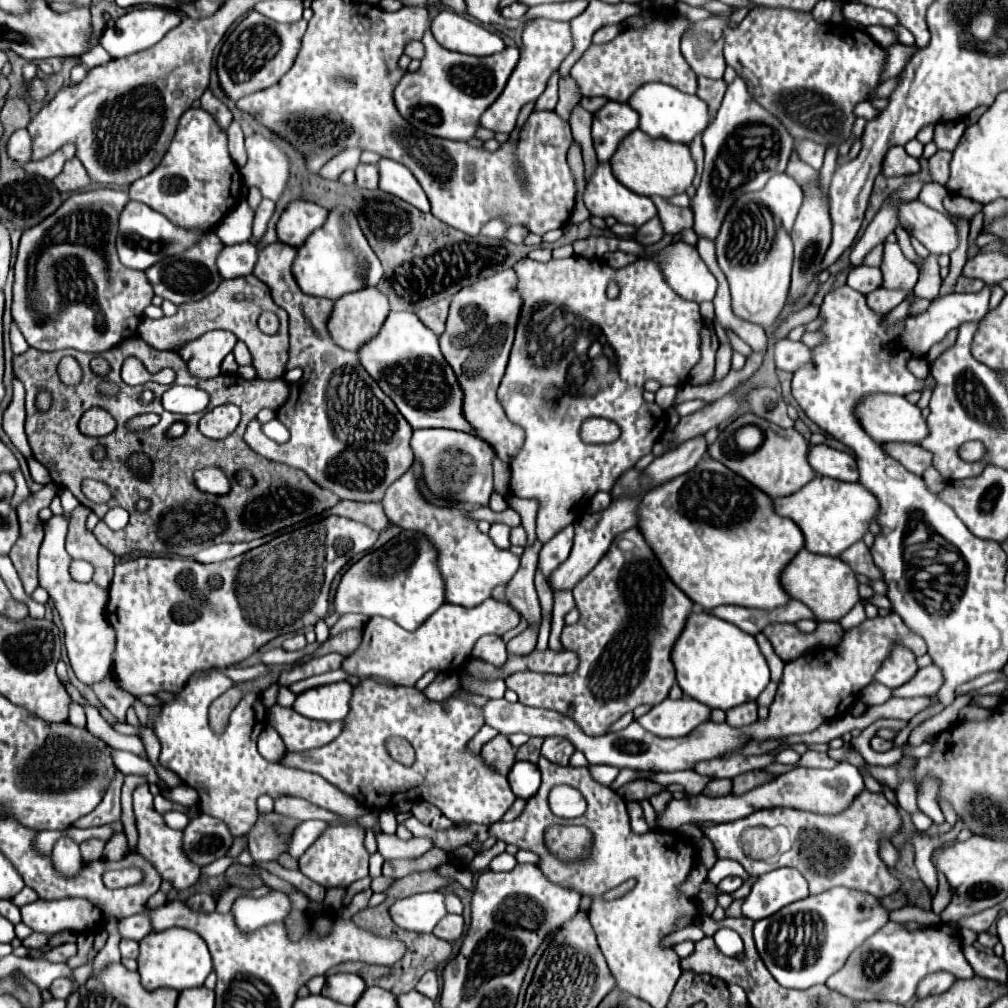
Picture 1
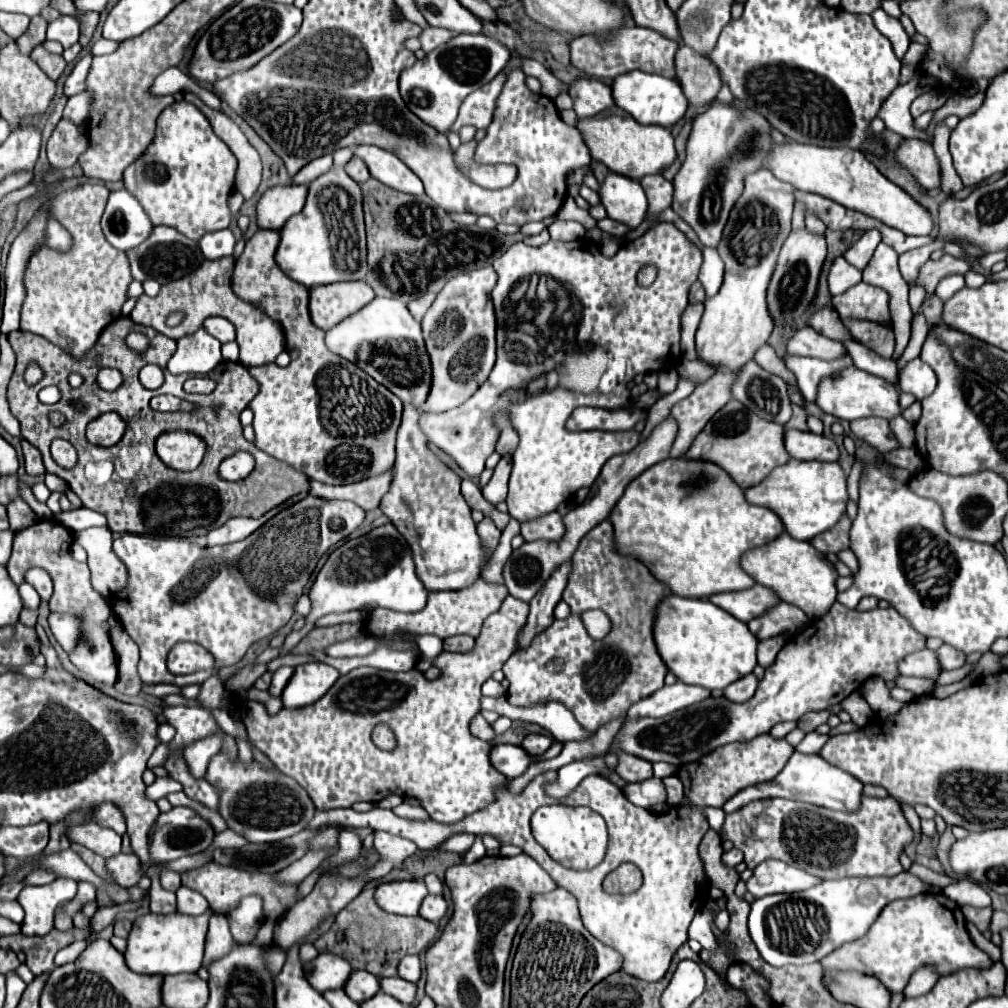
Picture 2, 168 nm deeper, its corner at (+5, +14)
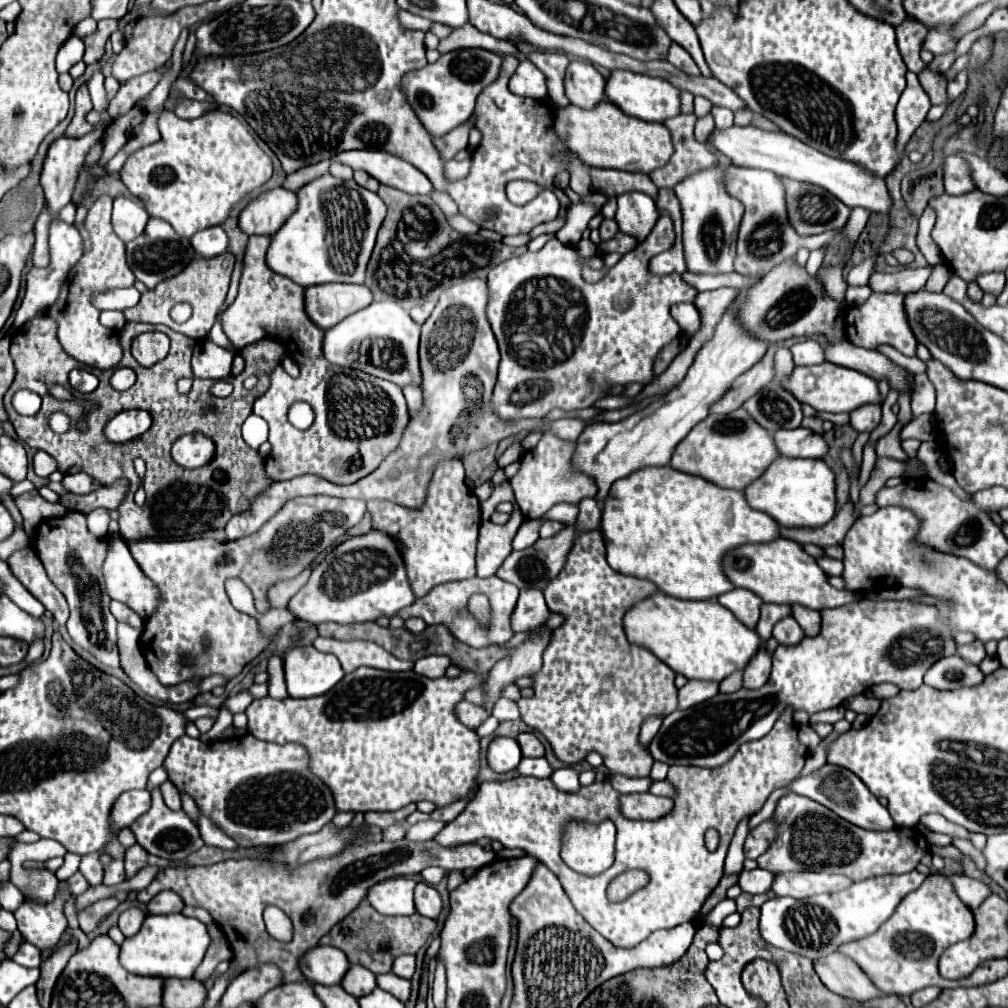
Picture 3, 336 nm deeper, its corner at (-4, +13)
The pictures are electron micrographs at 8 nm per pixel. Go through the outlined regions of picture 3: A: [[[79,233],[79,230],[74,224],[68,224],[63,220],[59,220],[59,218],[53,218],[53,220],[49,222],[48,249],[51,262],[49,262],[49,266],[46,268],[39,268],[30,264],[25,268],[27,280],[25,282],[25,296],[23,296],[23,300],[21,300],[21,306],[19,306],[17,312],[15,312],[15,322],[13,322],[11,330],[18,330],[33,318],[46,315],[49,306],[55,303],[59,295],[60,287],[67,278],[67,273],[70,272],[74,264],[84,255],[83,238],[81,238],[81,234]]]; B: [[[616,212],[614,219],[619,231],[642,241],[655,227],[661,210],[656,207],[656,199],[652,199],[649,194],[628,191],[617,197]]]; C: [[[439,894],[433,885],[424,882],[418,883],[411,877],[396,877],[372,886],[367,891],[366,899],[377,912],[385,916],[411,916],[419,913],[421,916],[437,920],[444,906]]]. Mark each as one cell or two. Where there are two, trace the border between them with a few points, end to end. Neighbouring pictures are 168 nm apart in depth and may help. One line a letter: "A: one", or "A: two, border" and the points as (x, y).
A: one
B: one
C: two, border (418, 883), (414, 888), (414, 905), (417, 912)

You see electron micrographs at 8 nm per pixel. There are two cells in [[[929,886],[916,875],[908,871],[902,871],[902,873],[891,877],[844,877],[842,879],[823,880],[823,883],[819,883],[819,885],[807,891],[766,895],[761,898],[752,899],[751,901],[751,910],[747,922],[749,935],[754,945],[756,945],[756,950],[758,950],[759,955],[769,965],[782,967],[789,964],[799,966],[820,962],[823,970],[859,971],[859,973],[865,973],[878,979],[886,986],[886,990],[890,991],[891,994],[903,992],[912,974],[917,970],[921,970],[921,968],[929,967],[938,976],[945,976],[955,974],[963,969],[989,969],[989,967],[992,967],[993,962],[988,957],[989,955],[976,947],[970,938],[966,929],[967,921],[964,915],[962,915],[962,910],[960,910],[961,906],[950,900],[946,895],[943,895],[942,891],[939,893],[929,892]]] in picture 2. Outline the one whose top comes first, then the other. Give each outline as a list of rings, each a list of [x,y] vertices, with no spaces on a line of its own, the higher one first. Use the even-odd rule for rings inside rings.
[[[902,871],[902,873],[891,877],[844,877],[842,879],[823,880],[823,883],[819,883],[807,891],[766,895],[751,901],[751,910],[747,922],[749,935],[756,945],[759,955],[763,957],[766,963],[774,967],[789,964],[799,966],[819,962],[835,949],[839,949],[841,945],[860,939],[865,935],[885,905],[895,899],[929,892],[929,886],[916,875]]]
[[[925,892],[913,897],[895,899],[885,905],[877,919],[872,922],[867,933],[841,945],[822,958],[823,970],[859,971],[878,979],[890,993],[901,993],[910,981],[912,974],[921,968],[932,969],[938,976],[952,975],[963,969],[989,969],[993,962],[989,955],[974,945],[966,929],[967,921],[960,905],[943,895],[943,892]]]

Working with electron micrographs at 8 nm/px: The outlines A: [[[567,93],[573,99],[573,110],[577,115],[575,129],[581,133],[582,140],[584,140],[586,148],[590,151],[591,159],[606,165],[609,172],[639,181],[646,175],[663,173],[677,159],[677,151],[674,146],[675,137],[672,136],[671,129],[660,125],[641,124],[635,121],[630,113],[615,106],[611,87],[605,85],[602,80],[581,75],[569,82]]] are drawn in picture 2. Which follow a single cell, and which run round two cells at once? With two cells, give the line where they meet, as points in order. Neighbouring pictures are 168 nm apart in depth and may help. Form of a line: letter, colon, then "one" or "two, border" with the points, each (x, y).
A: two, border (614, 106), (604, 108), (589, 117), (577, 118)

